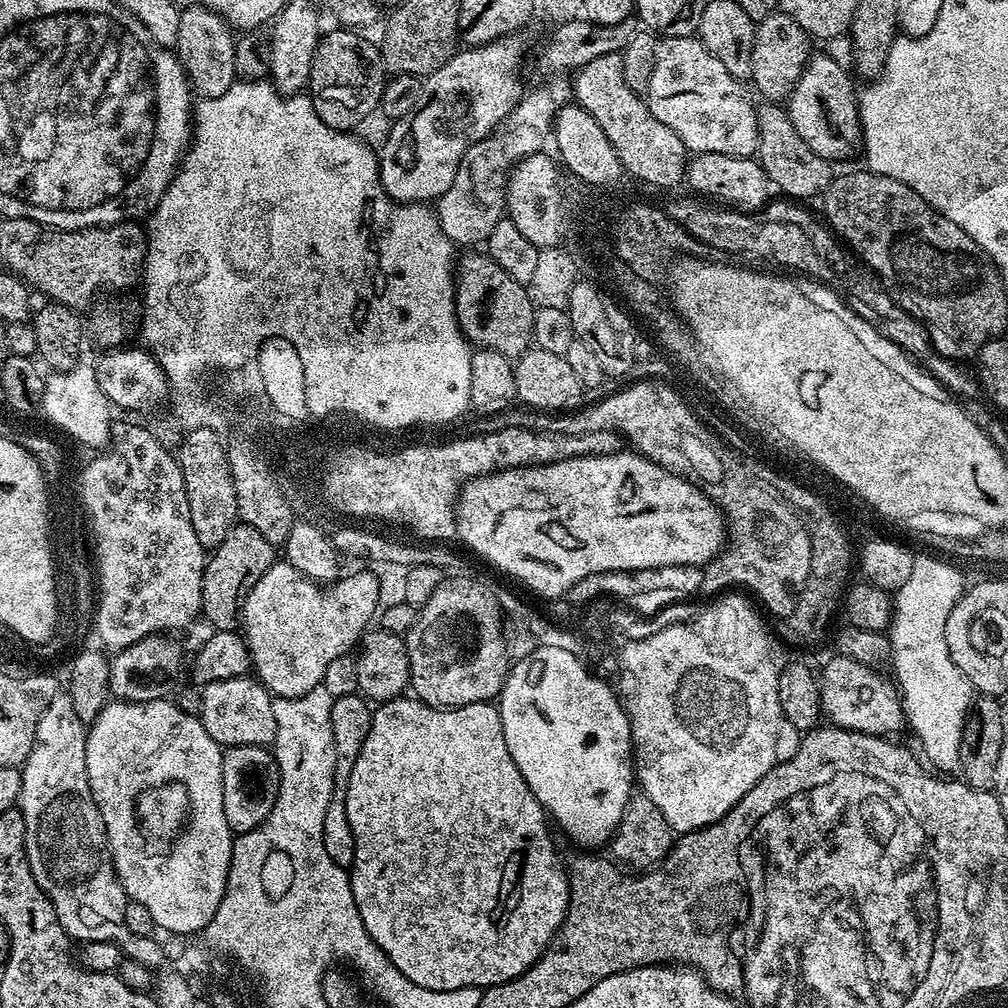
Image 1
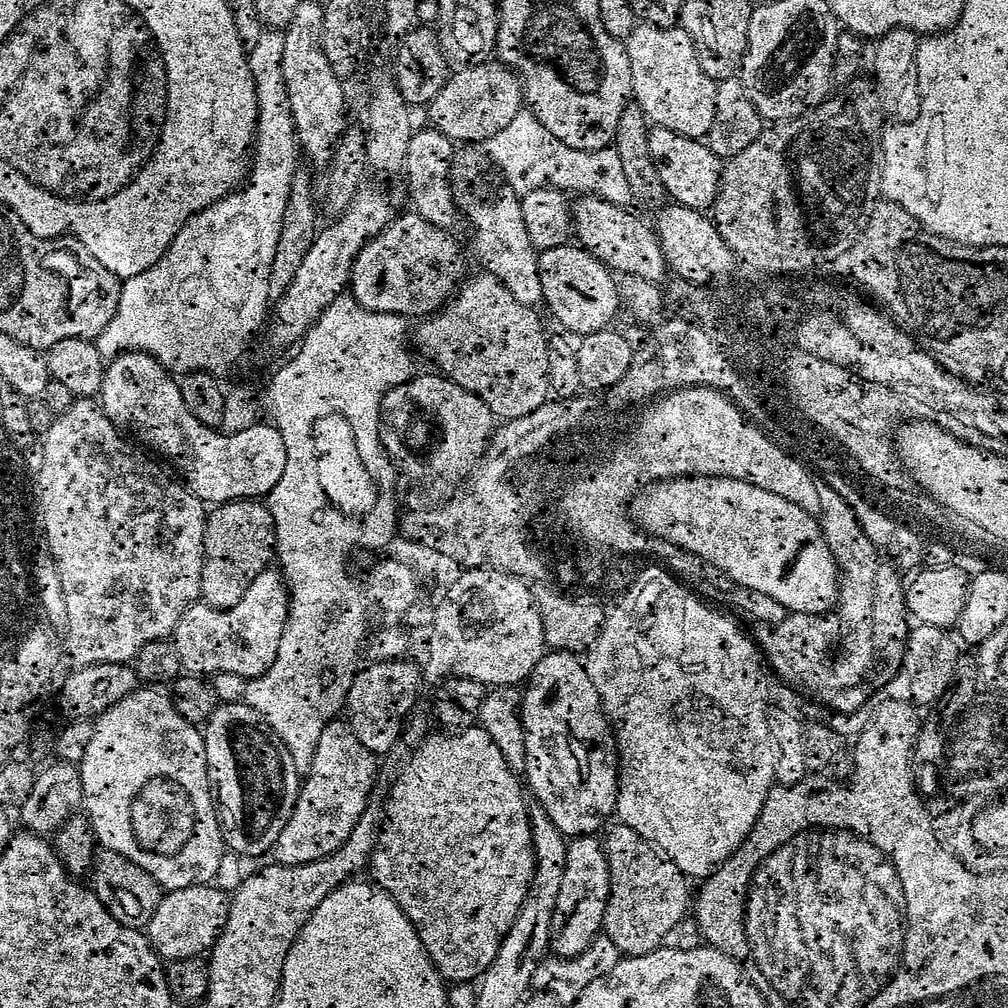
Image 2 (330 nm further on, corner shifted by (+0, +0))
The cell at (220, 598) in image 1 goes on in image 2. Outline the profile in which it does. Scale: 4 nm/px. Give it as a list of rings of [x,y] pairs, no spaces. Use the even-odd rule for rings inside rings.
[[[259,499],[217,503],[204,517],[204,557],[200,600],[211,608],[234,606],[246,594],[250,582],[273,563],[276,551],[276,523],[267,503]]]

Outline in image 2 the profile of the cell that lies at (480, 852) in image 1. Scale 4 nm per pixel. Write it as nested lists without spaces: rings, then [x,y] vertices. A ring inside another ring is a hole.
[[[479,726],[459,730],[439,730],[433,736],[425,735],[411,749],[410,755],[399,765],[400,773],[388,792],[388,800],[382,804],[382,823],[376,834],[376,845],[370,857],[371,879],[384,891],[389,892],[398,902],[406,918],[416,928],[422,946],[428,952],[434,967],[448,982],[472,982],[484,975],[484,971],[494,962],[498,954],[498,946],[502,938],[510,930],[514,918],[518,914],[522,902],[528,897],[528,888],[532,885],[532,872],[536,869],[536,858],[532,853],[532,835],[528,821],[528,804],[524,800],[524,792],[520,789],[517,773],[513,772],[502,750],[490,738],[490,734]]]

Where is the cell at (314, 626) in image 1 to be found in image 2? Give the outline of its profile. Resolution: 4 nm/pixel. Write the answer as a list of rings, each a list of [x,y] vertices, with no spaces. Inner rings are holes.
[[[269,566],[250,582],[246,594],[234,606],[211,608],[203,602],[190,605],[178,618],[170,637],[178,650],[181,669],[188,674],[229,672],[245,678],[261,676],[278,654],[278,642],[288,622],[289,599],[281,573]]]

